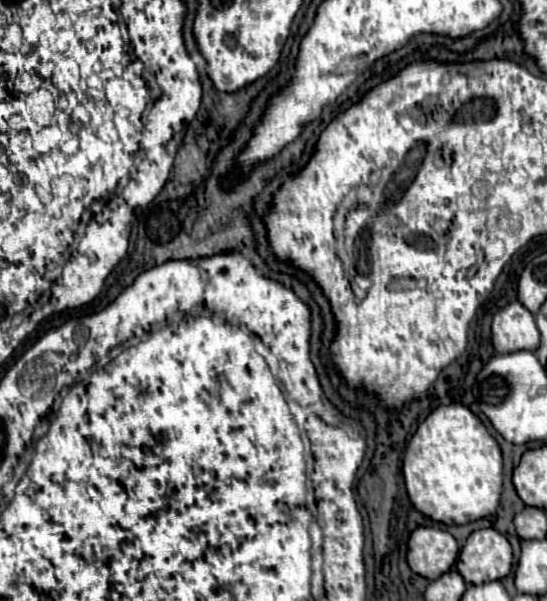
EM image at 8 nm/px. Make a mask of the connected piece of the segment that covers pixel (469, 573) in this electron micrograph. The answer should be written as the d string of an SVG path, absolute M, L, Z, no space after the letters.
M497 529L473 531L459 553L457 571L467 583L481 585L509 575L513 563L511 545Z

